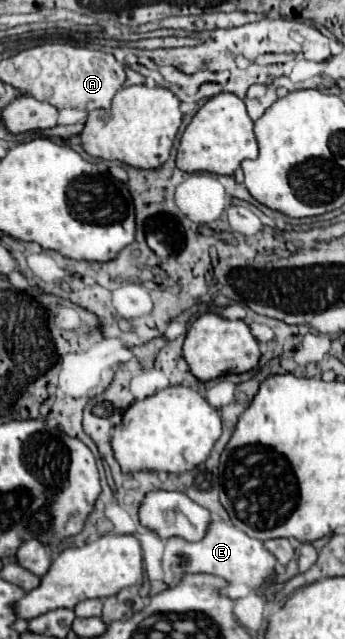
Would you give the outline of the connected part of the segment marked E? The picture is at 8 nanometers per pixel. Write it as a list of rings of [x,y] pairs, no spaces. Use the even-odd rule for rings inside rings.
[[[220,519],[210,521],[210,529],[206,531],[206,537],[202,541],[190,543],[182,537],[170,537],[166,541],[164,559],[162,559],[164,583],[168,587],[178,585],[186,573],[210,573],[224,577],[230,583],[224,589],[224,595],[230,599],[240,599],[248,595],[250,589],[258,589],[268,579],[268,575],[274,573],[274,567],[276,567],[276,559],[272,553],[264,549],[262,541],[248,537],[244,531]]]

